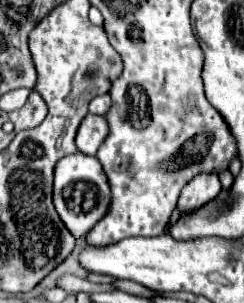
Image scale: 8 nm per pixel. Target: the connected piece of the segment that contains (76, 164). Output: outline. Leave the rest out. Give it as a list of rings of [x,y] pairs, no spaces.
[[[72,153],[58,161],[54,177],[54,205],[60,219],[74,237],[86,235],[100,219],[106,217],[112,203],[108,177],[96,157],[84,153]]]

